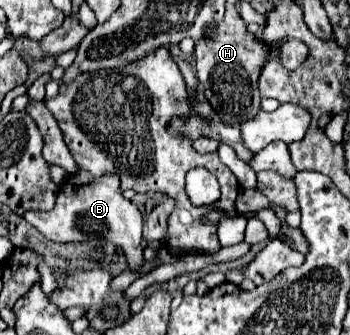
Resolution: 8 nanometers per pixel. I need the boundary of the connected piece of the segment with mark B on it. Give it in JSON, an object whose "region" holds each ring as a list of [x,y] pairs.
{"region":[[[78,169],[70,173],[66,181],[58,189],[56,205],[46,213],[24,213],[24,219],[34,225],[48,241],[54,243],[114,243],[124,249],[128,265],[132,269],[140,269],[144,263],[142,257],[142,217],[136,205],[122,195],[120,179],[116,173],[104,173],[100,177]]]}

